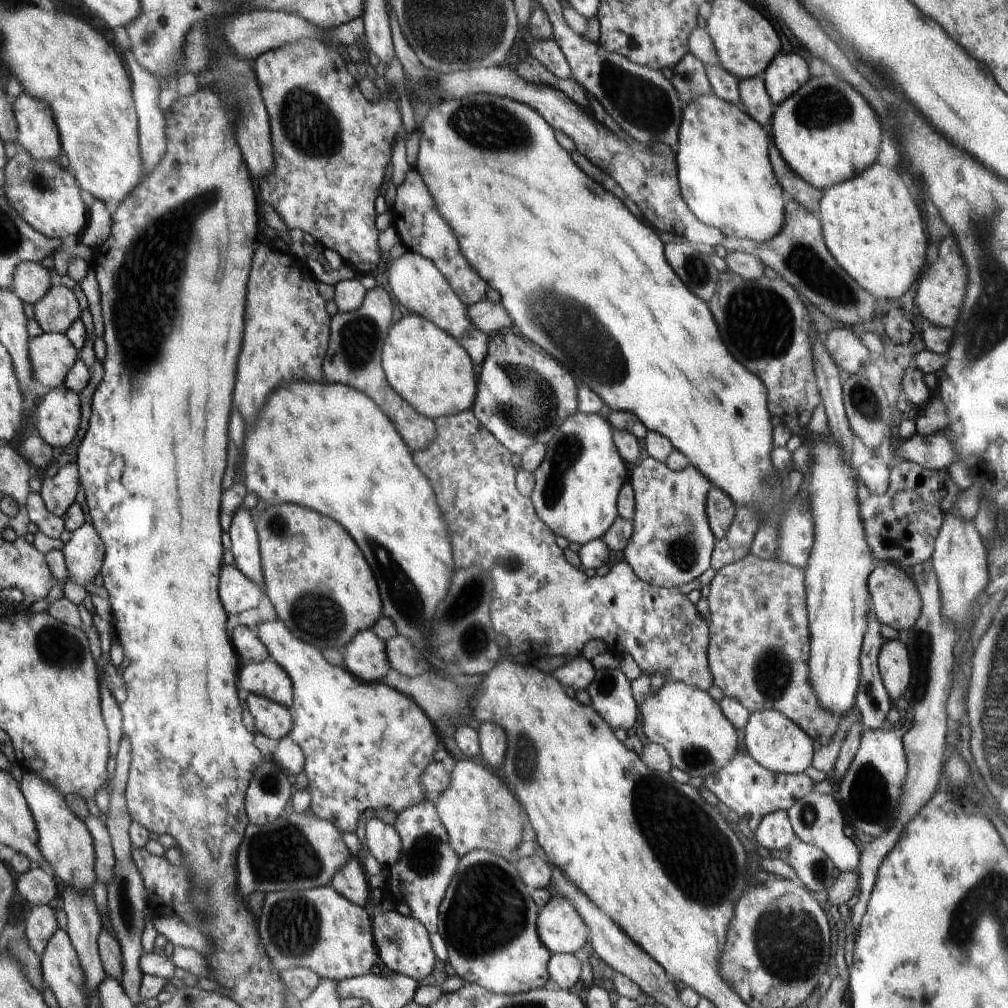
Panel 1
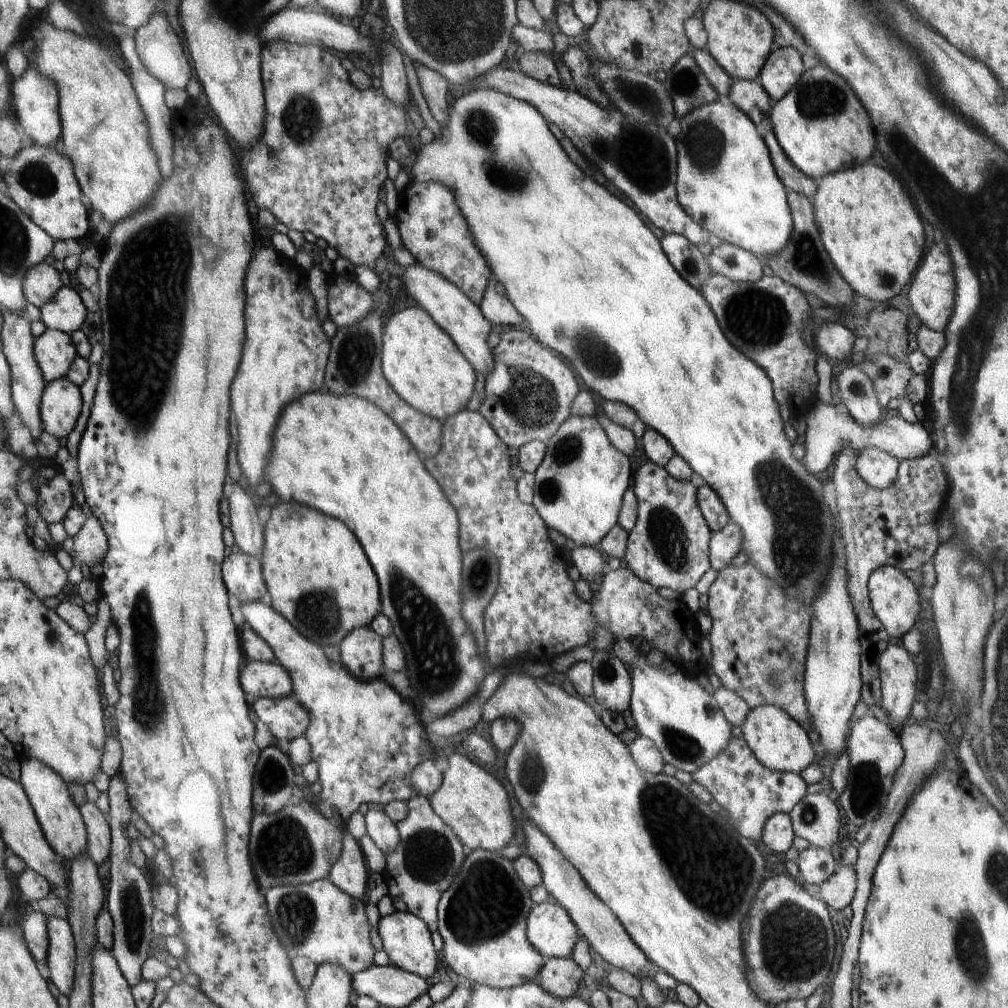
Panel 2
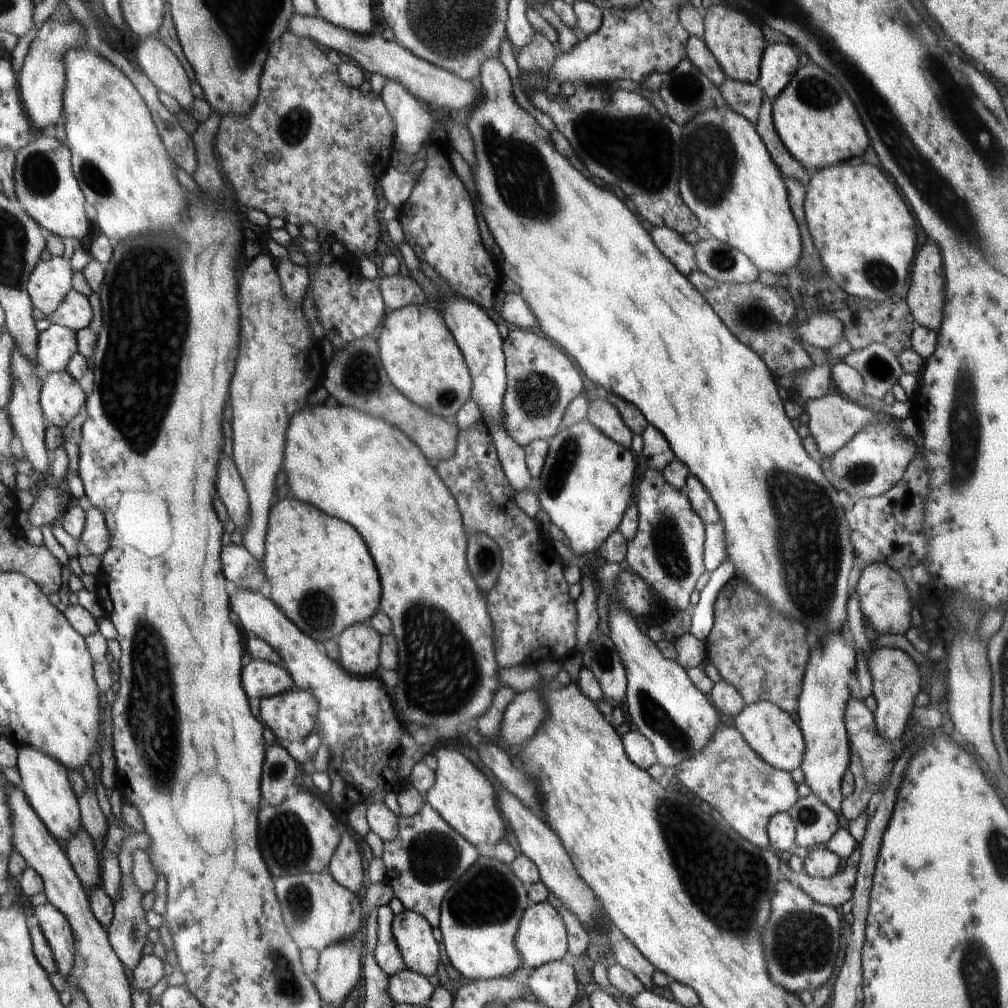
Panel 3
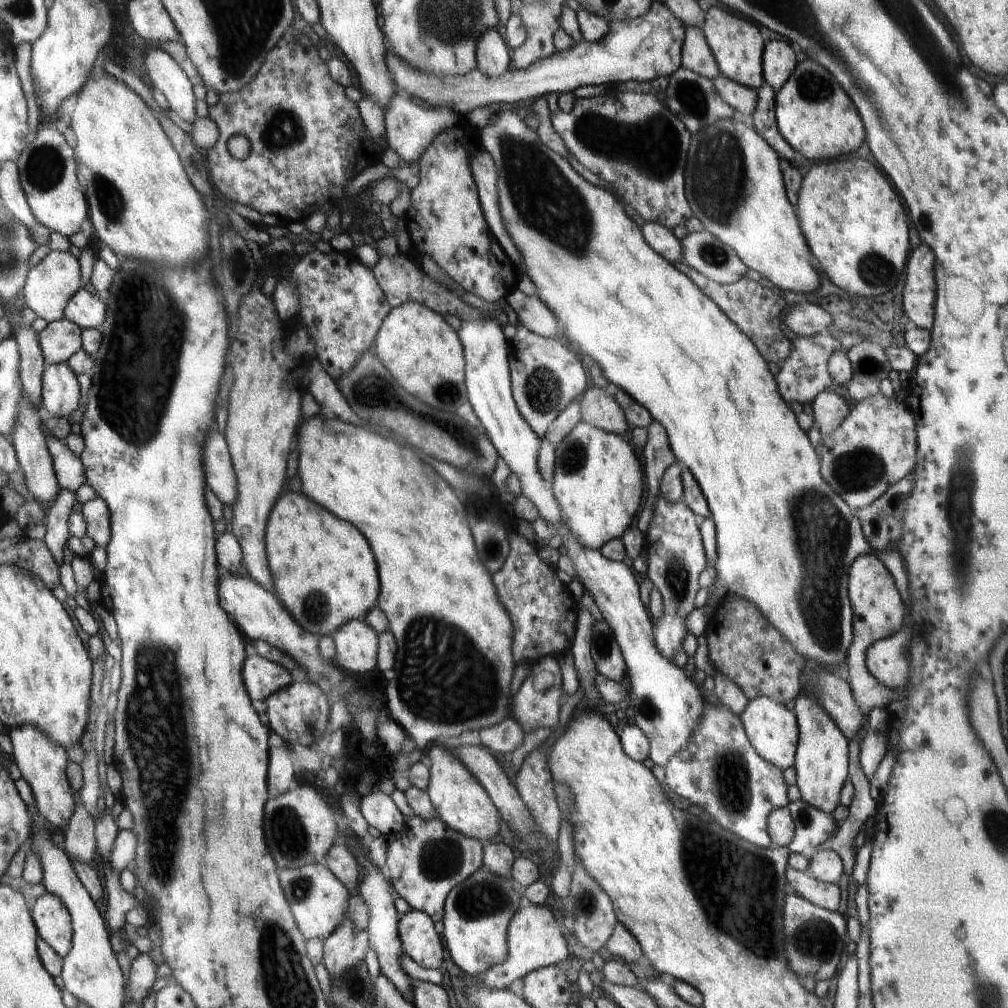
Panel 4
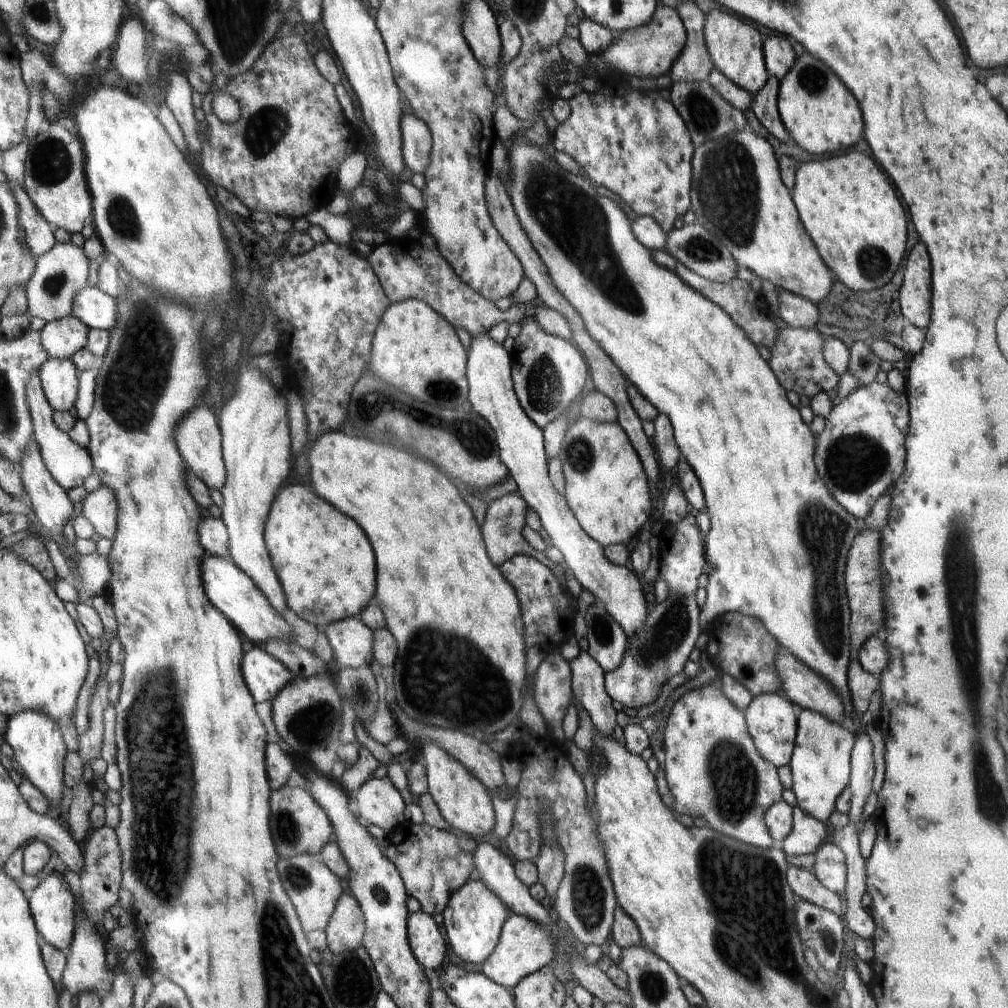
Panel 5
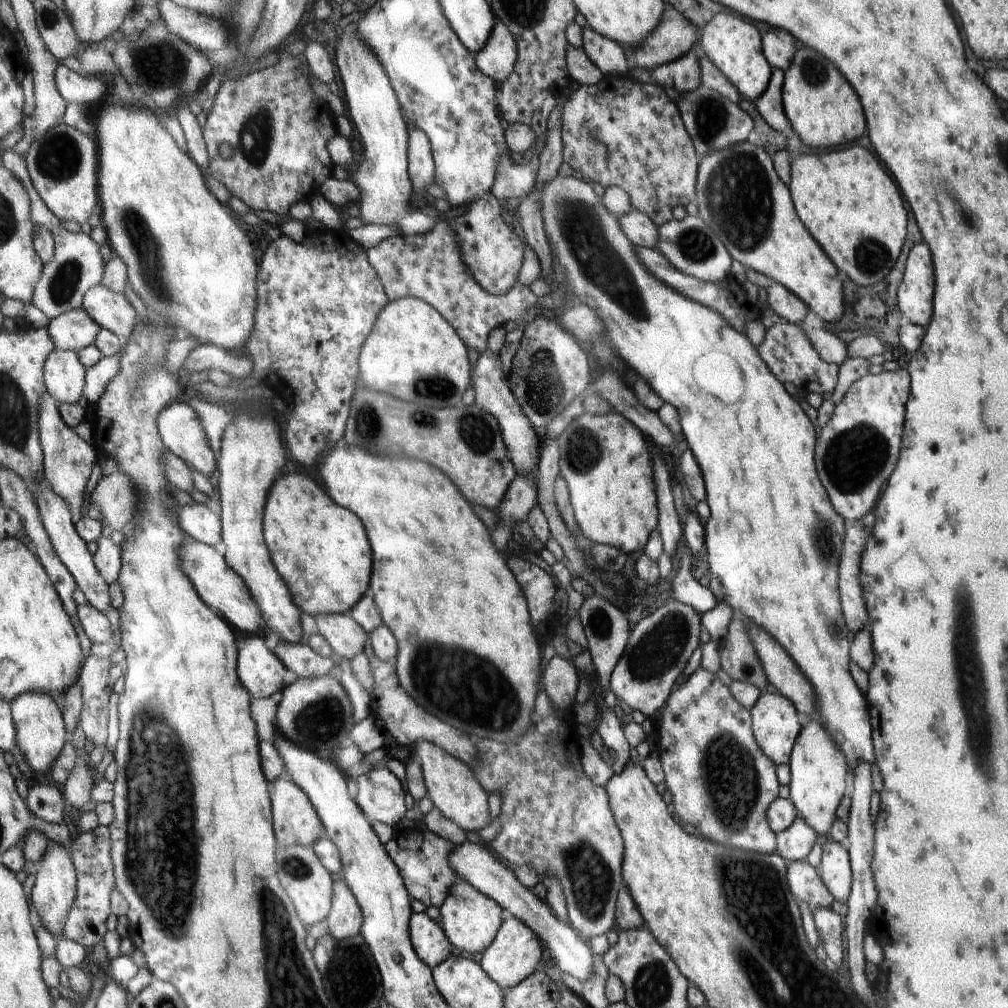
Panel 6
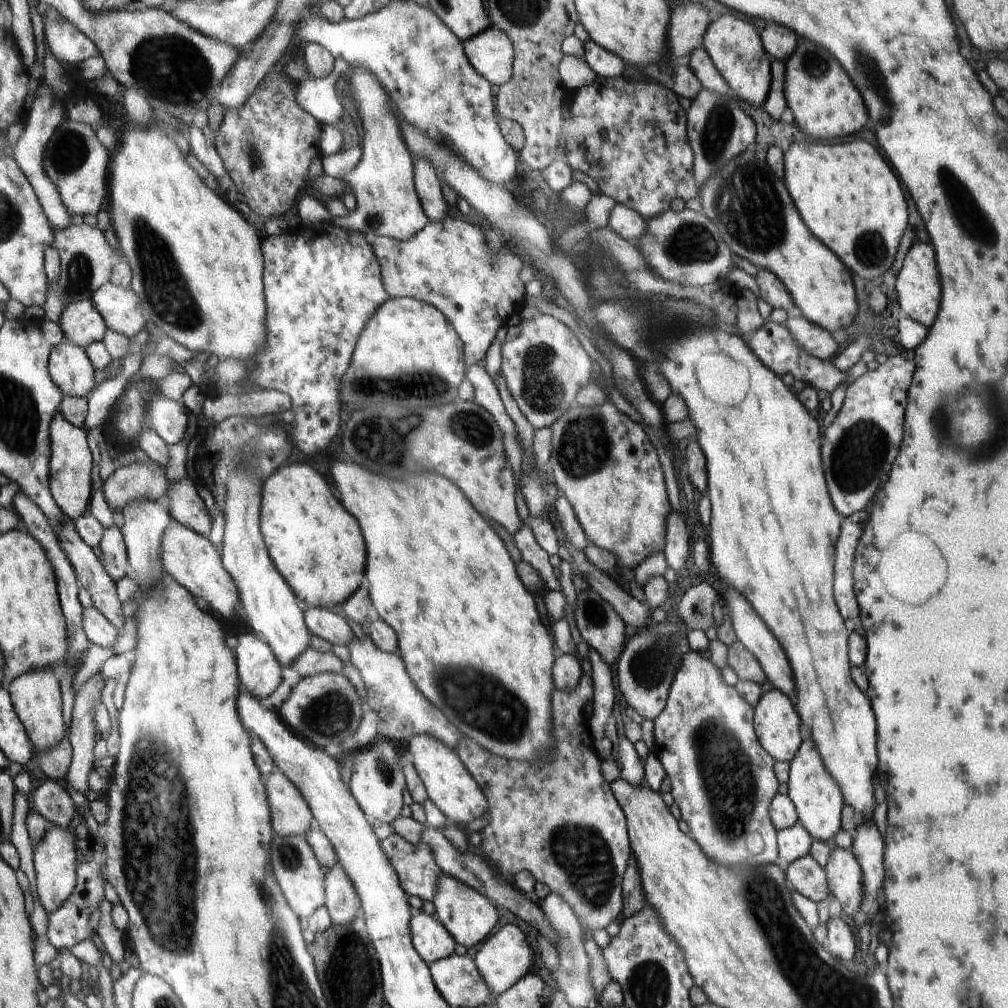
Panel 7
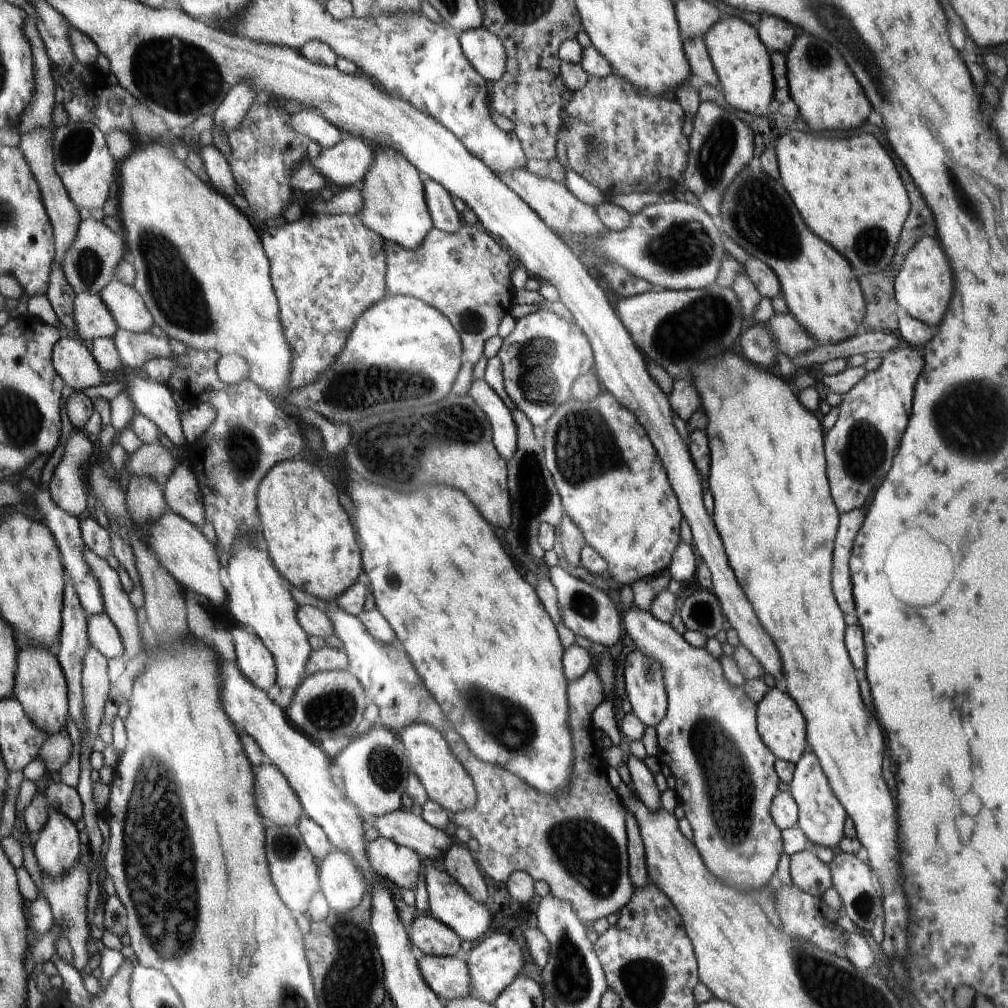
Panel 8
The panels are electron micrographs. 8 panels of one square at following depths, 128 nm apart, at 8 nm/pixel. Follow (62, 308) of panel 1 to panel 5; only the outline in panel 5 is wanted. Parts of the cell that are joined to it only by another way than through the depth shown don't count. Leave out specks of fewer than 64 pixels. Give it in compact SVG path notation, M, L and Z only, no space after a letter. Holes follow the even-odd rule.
M99 285L87 286L77 296L74 315L86 322L91 329L114 330L120 318L119 299L103 291Z

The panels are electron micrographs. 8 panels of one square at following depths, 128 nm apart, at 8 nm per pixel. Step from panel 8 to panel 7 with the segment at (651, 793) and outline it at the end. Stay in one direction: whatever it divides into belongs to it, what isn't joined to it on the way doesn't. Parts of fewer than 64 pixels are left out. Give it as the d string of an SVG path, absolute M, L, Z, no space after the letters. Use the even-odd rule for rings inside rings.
M618 736L614 747L619 754L617 763L621 778L634 786L638 786L638 788L646 785L644 779L644 760L636 753L634 743L630 742L626 736Z

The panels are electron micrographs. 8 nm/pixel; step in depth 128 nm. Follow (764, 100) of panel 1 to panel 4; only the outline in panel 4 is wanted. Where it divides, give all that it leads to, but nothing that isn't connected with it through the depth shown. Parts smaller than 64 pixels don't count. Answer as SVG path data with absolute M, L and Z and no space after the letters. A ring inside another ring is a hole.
M722 73L711 81L724 102L737 112L737 116L747 121L752 118L757 105L758 92L756 89L746 88L743 84L730 80Z

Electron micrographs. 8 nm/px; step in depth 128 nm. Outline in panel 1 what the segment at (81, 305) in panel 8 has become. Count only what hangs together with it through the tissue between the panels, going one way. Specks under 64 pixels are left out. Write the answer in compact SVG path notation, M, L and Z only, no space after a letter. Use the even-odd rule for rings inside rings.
M42 333L31 342L30 354L34 378L51 389L65 384L70 372L78 364L80 350L69 333Z

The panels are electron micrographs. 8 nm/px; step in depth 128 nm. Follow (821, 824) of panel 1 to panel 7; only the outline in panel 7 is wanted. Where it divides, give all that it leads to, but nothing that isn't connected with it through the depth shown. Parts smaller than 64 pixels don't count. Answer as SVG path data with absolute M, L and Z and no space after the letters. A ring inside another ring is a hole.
M800 823L790 826L788 829L779 830L778 850L781 850L781 856L778 857L778 866L782 870L786 870L794 860L808 856L813 840L812 836L808 834L808 830Z

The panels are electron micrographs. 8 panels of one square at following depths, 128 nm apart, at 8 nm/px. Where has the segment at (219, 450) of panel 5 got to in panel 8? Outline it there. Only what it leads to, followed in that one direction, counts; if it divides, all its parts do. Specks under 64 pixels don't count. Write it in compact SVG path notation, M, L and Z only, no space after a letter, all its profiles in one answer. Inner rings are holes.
M134 377L129 379L128 390L136 408L150 420L154 420L160 430L168 436L171 442L182 448L189 444L189 439L182 424L181 406L176 404L174 392L168 383L156 382L151 378Z

